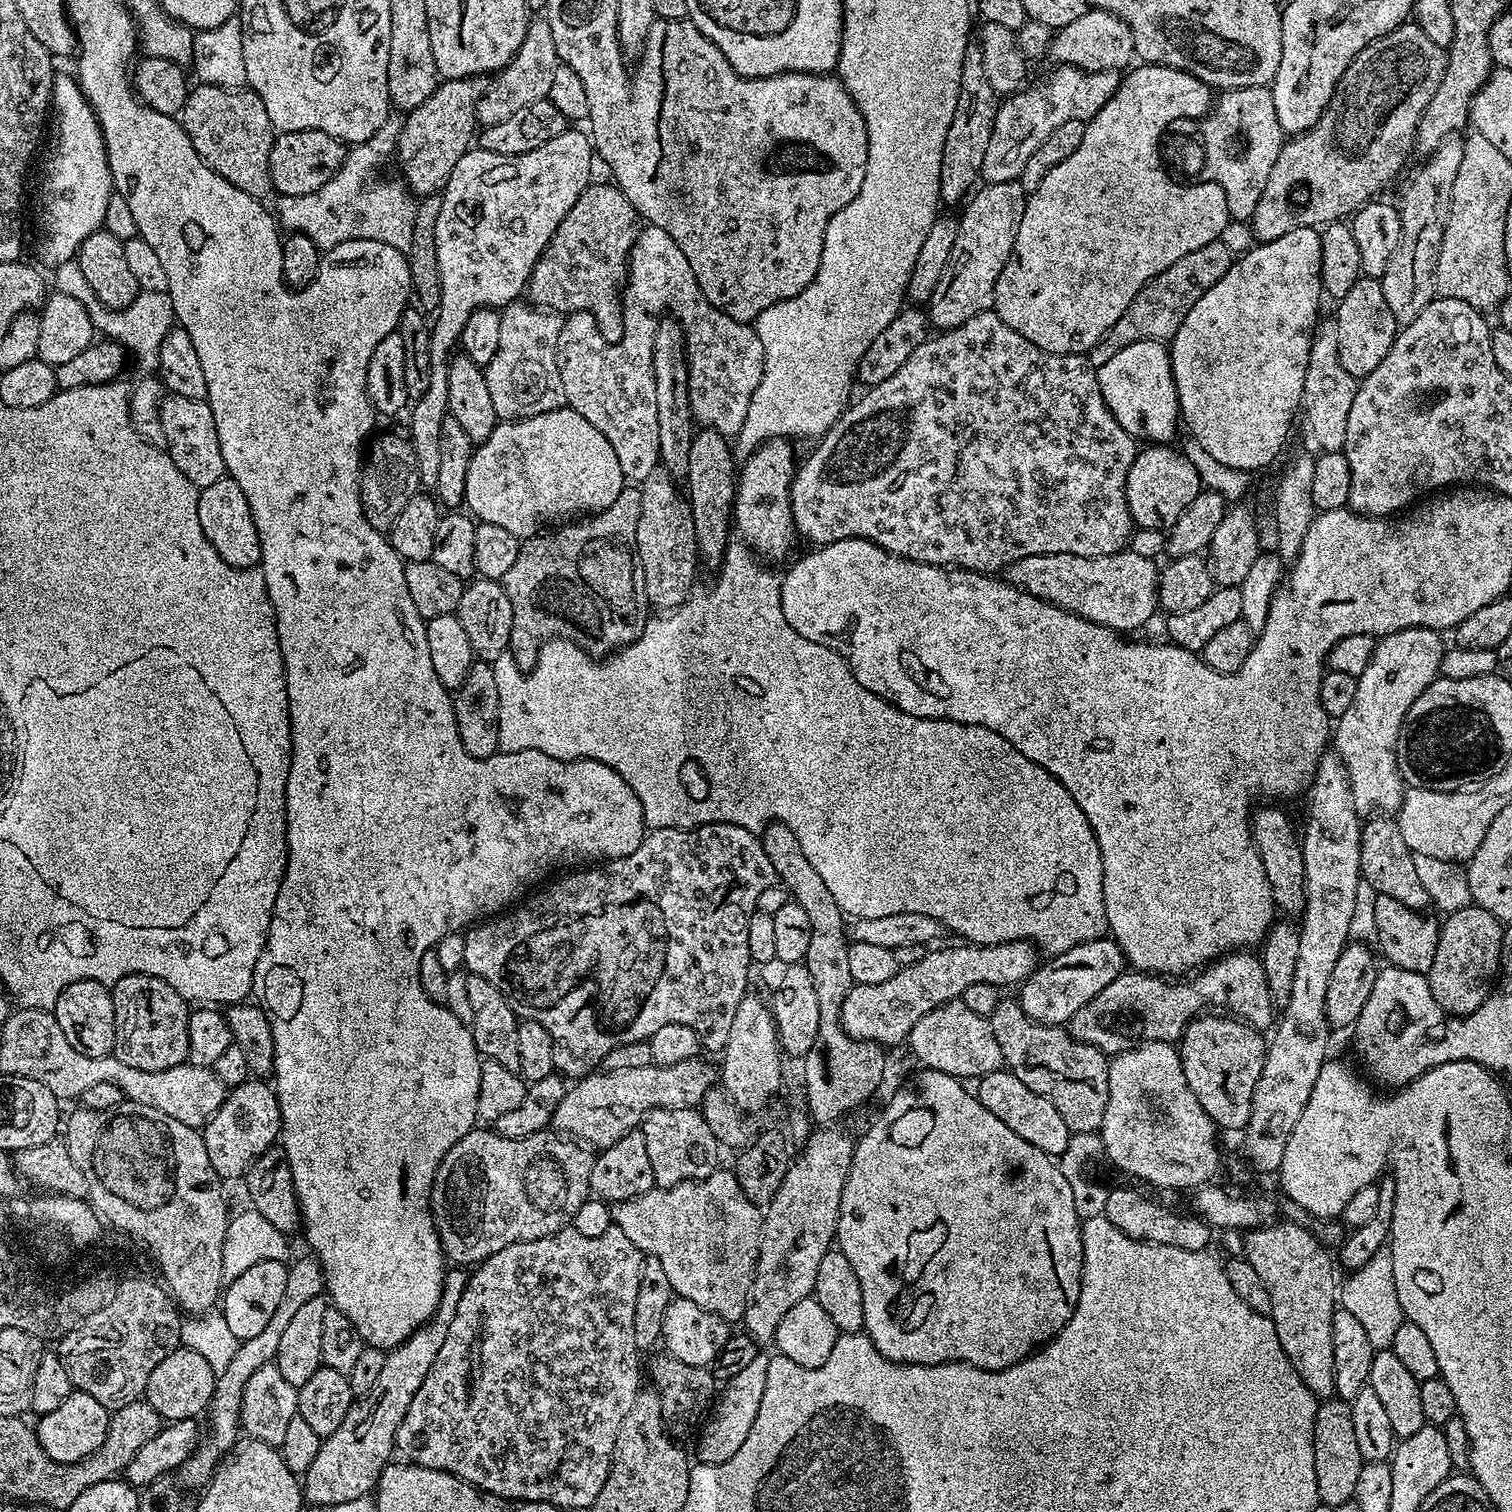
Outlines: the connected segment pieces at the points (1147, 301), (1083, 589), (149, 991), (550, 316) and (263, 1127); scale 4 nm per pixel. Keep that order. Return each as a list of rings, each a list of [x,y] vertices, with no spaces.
[[[1215,240],[1202,246],[1202,250],[1194,250],[1194,254],[1186,254],[1186,258],[1178,258],[1174,266],[1166,266],[1162,274],[1150,278],[1150,282],[1134,294],[1134,302],[1130,302],[1122,318],[1118,318],[1118,322],[1114,322],[1114,326],[1110,326],[1107,334],[1087,353],[1088,363],[1099,370],[1110,362],[1110,358],[1114,358],[1114,354],[1118,354],[1118,350],[1126,350],[1126,346],[1134,346],[1134,342],[1171,341],[1178,334],[1178,326],[1186,322],[1186,314],[1194,302],[1198,302],[1198,298],[1202,298],[1202,294],[1206,294],[1206,290],[1210,290],[1210,286],[1214,286],[1226,270],[1230,270],[1233,259],[1233,253],[1220,240]]]
[[[1130,550],[1109,556],[1078,554],[1042,554],[1022,558],[1008,565],[1006,580],[1022,592],[1029,592],[1048,604],[1081,616],[1091,624],[1101,624],[1117,634],[1128,634],[1140,628],[1158,612],[1156,560],[1142,558]]]
[[[130,974],[111,985],[114,1002],[114,1026],[116,1047],[114,1055],[134,1070],[166,1070],[170,1066],[185,1063],[188,1058],[188,1013],[189,1001],[183,1000],[174,990],[166,986],[162,978]]]
[[[528,302],[504,305],[500,312],[498,351],[484,368],[486,386],[501,421],[525,420],[565,407],[565,390],[558,374],[556,346],[565,317]]]
[[[249,1078],[225,1095],[222,1106],[210,1117],[202,1129],[210,1166],[221,1181],[239,1181],[250,1165],[277,1143],[280,1135],[280,1107],[271,1083],[260,1078]]]

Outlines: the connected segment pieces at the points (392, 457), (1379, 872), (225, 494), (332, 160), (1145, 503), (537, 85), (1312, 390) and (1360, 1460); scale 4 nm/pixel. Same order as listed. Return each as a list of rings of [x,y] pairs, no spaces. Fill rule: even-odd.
[[[384,432],[381,436],[375,436],[371,437],[362,456],[360,505],[366,522],[370,522],[374,530],[387,533],[396,516],[402,514],[402,506],[406,506],[406,502],[417,495],[422,485],[418,474],[418,458],[412,449],[411,439],[407,435],[399,436],[396,432]]]
[[[1368,818],[1360,829],[1360,874],[1362,880],[1376,891],[1378,896],[1389,896],[1402,906],[1424,910],[1430,901],[1425,887],[1418,880],[1412,861],[1413,852],[1402,842],[1400,828],[1392,818]]]
[[[225,475],[214,486],[200,489],[198,498],[198,522],[202,526],[202,534],[218,550],[218,554],[231,568],[254,568],[260,562],[260,543],[258,530],[254,526],[254,518],[250,514],[250,506],[246,502],[246,494],[238,487],[232,477]]]
[[[294,130],[281,132],[272,141],[270,150],[270,178],[273,189],[280,196],[301,196],[326,186],[344,164],[346,145],[344,141],[322,130]]]
[[[1144,446],[1137,451],[1134,462],[1126,478],[1126,502],[1132,515],[1132,523],[1136,528],[1171,529],[1174,522],[1178,522],[1178,514],[1190,506],[1196,495],[1202,491],[1198,472],[1188,461],[1183,451],[1175,452],[1172,446]]]
[[[546,18],[529,19],[528,29],[522,38],[522,46],[512,56],[512,61],[504,65],[499,72],[491,77],[488,88],[476,107],[477,121],[489,128],[505,118],[510,118],[530,102],[538,102],[547,97],[550,82],[554,78],[554,70],[558,63],[554,33],[550,31],[550,22]]]
[[[1328,322],[1322,328],[1312,336],[1302,397],[1302,420],[1304,416],[1308,423],[1308,432],[1320,452],[1338,452],[1346,442],[1346,418],[1350,418],[1350,406],[1354,406],[1358,380],[1342,370],[1342,362],[1338,358],[1338,332],[1335,323]]]
[[[1324,1398],[1316,1405],[1312,1423],[1312,1479],[1316,1481],[1315,1499],[1321,1504],[1338,1506],[1349,1503],[1356,1495],[1358,1474],[1366,1463],[1354,1438],[1352,1405],[1339,1398]]]

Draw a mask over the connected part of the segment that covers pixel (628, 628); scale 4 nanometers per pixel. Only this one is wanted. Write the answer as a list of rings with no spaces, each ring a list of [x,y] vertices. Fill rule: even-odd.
[[[625,486],[618,494],[618,498],[614,498],[614,502],[610,502],[610,506],[606,506],[606,510],[589,515],[587,518],[577,519],[575,522],[565,523],[563,526],[553,527],[551,530],[541,531],[535,536],[527,537],[521,543],[518,558],[514,558],[514,566],[510,566],[510,570],[506,570],[502,581],[506,590],[506,598],[510,598],[510,610],[514,610],[514,624],[510,634],[510,655],[521,672],[527,674],[535,668],[536,655],[539,654],[541,646],[548,644],[551,640],[568,640],[572,644],[577,644],[589,656],[604,658],[617,650],[627,648],[642,634],[646,622],[650,619],[650,612],[648,612],[650,608],[642,595],[641,589],[638,587],[638,561],[634,555],[638,514],[642,514],[642,494],[640,489],[636,486]]]

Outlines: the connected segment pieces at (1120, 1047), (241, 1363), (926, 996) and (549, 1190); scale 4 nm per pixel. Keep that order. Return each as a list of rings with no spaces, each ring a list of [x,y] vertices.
[[[1246,950],[1229,951],[1205,964],[1187,978],[1165,978],[1150,972],[1125,970],[1118,978],[1114,978],[1114,982],[1110,982],[1110,986],[1106,986],[1106,990],[1094,994],[1094,998],[1090,998],[1086,1006],[1082,1006],[1073,1014],[1066,1025],[1067,1031],[1071,1032],[1072,1037],[1078,1042],[1094,1046],[1100,1052],[1113,1057],[1120,1052],[1129,1052],[1131,1048],[1136,1048],[1140,1044],[1153,1044],[1155,1040],[1179,1041],[1185,1023],[1201,1015],[1205,1010],[1227,1010],[1235,1019],[1244,1021],[1252,1028],[1271,1029],[1274,1024],[1274,1012],[1272,1016],[1274,997],[1266,982],[1263,963],[1249,954],[1250,952]]]
[[[305,1254],[301,1260],[296,1260],[293,1264],[287,1265],[286,1290],[282,1290],[282,1302],[278,1302],[278,1310],[274,1310],[274,1318],[266,1322],[262,1334],[254,1334],[254,1338],[239,1341],[237,1353],[231,1359],[230,1364],[226,1366],[224,1372],[219,1373],[216,1378],[216,1393],[212,1395],[212,1403],[206,1409],[206,1417],[212,1423],[212,1429],[207,1429],[206,1435],[197,1444],[192,1456],[182,1462],[178,1470],[178,1477],[188,1488],[203,1489],[212,1480],[216,1473],[216,1468],[221,1460],[224,1459],[225,1452],[236,1443],[241,1435],[240,1426],[240,1407],[242,1406],[242,1390],[254,1374],[264,1364],[270,1364],[275,1361],[276,1351],[278,1350],[278,1338],[281,1337],[282,1330],[286,1330],[290,1318],[294,1318],[294,1313],[298,1311],[298,1306],[302,1302],[308,1302],[310,1298],[321,1295],[325,1291],[324,1272],[320,1269],[319,1260],[311,1255]]]
[[[1027,940],[981,945],[960,942],[957,948],[935,948],[925,951],[914,966],[900,968],[886,982],[878,982],[876,986],[853,984],[840,1011],[840,1025],[847,1036],[881,1046],[903,1045],[918,1018],[930,1014],[930,1010],[947,1004],[949,1000],[957,999],[966,986],[975,986],[978,982],[986,982],[1001,990],[1007,989],[1007,984],[1019,986],[1038,966],[1037,949]]]
[[[484,1126],[473,1127],[450,1146],[432,1178],[436,1184],[436,1211],[432,1213],[432,1222],[440,1236],[440,1247],[445,1257],[452,1258],[456,1251],[470,1251],[473,1244],[476,1249],[472,1252],[472,1260],[476,1266],[498,1254],[498,1250],[506,1250],[506,1246],[553,1236],[571,1225],[578,1206],[589,1199],[588,1174],[593,1162],[587,1147],[552,1130],[522,1138],[506,1138],[495,1130],[487,1132],[480,1127]]]

